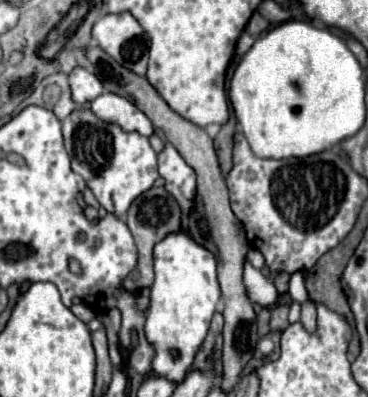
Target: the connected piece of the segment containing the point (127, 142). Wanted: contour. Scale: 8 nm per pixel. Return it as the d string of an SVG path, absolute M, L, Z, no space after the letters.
M88 108L74 110L62 122L62 134L66 150L72 158L72 170L84 178L86 186L94 192L100 206L116 218L124 218L134 198L150 190L154 180L158 178L156 152L152 150L148 138L140 136L138 132L126 134L118 126L94 118Z

